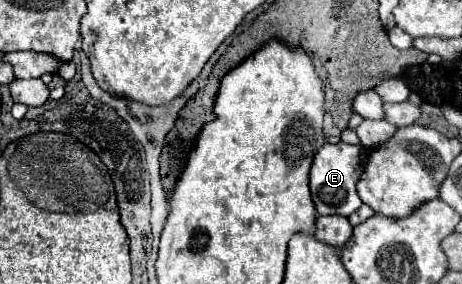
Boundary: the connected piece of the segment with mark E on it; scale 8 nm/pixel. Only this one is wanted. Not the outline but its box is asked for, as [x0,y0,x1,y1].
[310,142,366,216]

